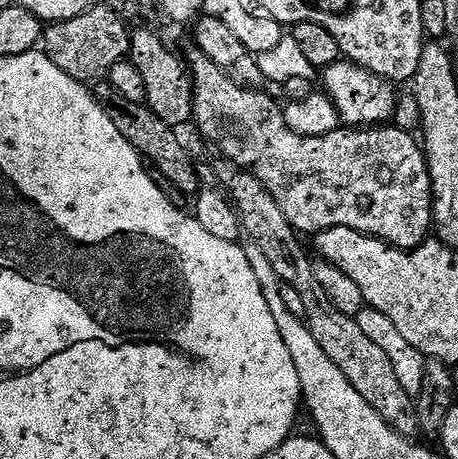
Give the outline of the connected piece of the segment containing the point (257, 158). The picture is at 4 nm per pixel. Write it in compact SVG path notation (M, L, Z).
M198 49L186 52L185 59L191 72L191 88L195 102L194 126L199 126L200 133L223 154L220 156L226 162L236 163L244 171L251 171L257 177L257 181L261 181L261 185L265 185L265 189L269 189L269 193L273 193L273 201L277 201L277 205L281 205L281 213L285 213L285 217L289 217L289 225L293 225L296 231L318 233L334 227L348 227L357 229L366 235L372 235L374 239L383 239L392 247L400 247L402 251L412 251L413 248L427 242L433 231L433 184L427 172L427 156L423 154L420 140L412 132L404 131L402 127L394 125L376 125L366 129L340 129L333 133L325 133L321 137L303 137L293 133L293 129L289 129L283 116L283 107L280 104L275 104L263 92L263 89L240 87L237 81L233 81L205 53Z

